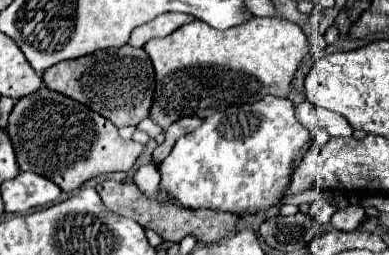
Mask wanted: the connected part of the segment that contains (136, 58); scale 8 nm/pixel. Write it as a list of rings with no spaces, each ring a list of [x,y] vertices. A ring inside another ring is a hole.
[[[124,45],[118,49],[104,49],[82,59],[60,61],[44,73],[46,87],[64,93],[92,111],[100,113],[116,127],[136,127],[150,115],[154,101],[154,67],[144,49]]]

